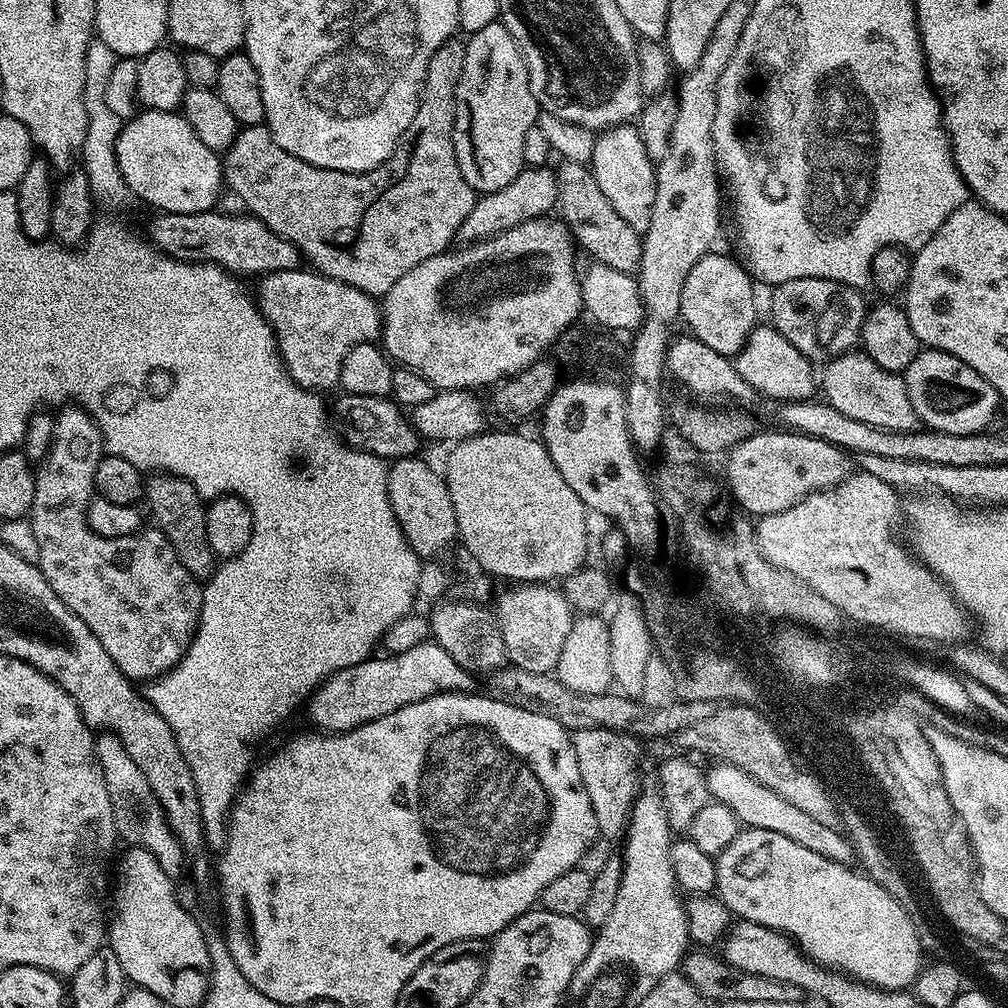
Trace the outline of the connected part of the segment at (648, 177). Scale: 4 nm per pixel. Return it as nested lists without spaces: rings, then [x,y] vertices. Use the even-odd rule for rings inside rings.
[[[631,123],[617,124],[615,128],[605,128],[594,142],[594,154],[590,165],[594,178],[598,178],[598,186],[606,198],[610,198],[610,206],[618,210],[618,214],[635,232],[645,233],[651,222],[654,210],[656,169],[657,165],[646,154],[646,146],[642,146],[642,138]]]

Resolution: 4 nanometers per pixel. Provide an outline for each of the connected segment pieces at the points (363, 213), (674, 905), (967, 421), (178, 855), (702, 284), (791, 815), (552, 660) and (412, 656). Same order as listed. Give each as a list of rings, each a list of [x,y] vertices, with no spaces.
[[[453,38],[447,40],[442,46],[438,46],[438,50],[434,50],[434,58],[430,58],[430,66],[426,66],[424,89],[420,91],[420,105],[414,114],[414,122],[410,122],[406,134],[400,139],[399,146],[396,147],[395,156],[388,161],[386,166],[375,168],[369,172],[339,172],[338,170],[319,168],[310,162],[302,162],[302,158],[294,158],[294,154],[286,154],[286,150],[282,150],[282,146],[278,146],[278,142],[274,142],[270,130],[264,124],[249,124],[237,131],[234,142],[229,146],[227,152],[223,153],[223,183],[227,187],[228,184],[232,187],[233,194],[248,207],[245,209],[251,215],[262,221],[270,230],[274,230],[274,234],[290,241],[299,250],[301,257],[307,263],[309,260],[312,263],[309,265],[321,276],[329,276],[346,286],[354,286],[368,296],[382,298],[390,290],[390,286],[394,286],[394,282],[398,282],[398,278],[402,278],[402,274],[414,270],[414,266],[418,266],[418,262],[426,262],[426,258],[434,258],[439,252],[449,251],[451,244],[448,243],[453,243],[456,240],[458,226],[462,226],[462,222],[466,222],[470,210],[474,210],[478,199],[478,193],[472,189],[470,182],[466,182],[466,178],[462,178],[462,174],[458,170],[458,158],[454,154],[454,142],[452,141],[452,127],[456,117],[456,87],[458,86],[458,78],[462,78],[462,62],[466,62],[464,46],[463,39]]]
[[[655,775],[643,777],[643,786],[636,796],[629,812],[629,821],[624,836],[622,849],[623,866],[619,890],[610,917],[604,926],[594,935],[592,946],[587,951],[580,966],[574,970],[569,991],[577,996],[585,994],[587,989],[604,973],[613,969],[616,964],[626,966],[634,974],[634,984],[639,995],[644,995],[654,985],[675,971],[683,961],[690,941],[688,939],[687,909],[679,889],[676,887],[673,866],[670,863],[672,827],[668,823],[668,811],[660,796],[658,780]]]
[[[924,348],[903,372],[906,394],[910,394],[910,406],[914,406],[917,421],[933,432],[946,434],[983,433],[984,428],[996,416],[996,407],[1002,404],[1000,395],[962,358],[946,354],[942,350]]]
[[[101,731],[96,736],[96,757],[106,778],[108,793],[112,799],[112,811],[115,812],[118,821],[119,835],[129,836],[133,845],[145,848],[147,852],[154,854],[154,858],[158,858],[158,866],[166,870],[166,874],[173,882],[179,881],[180,874],[186,870],[184,845],[168,825],[164,809],[156,803],[142,770],[138,770],[138,766],[134,766],[134,758],[126,754],[124,743],[112,731]]]
[[[712,250],[703,256],[694,266],[694,270],[686,274],[680,303],[680,320],[688,323],[687,331],[696,339],[706,342],[710,350],[718,350],[718,354],[729,358],[735,357],[742,350],[746,338],[758,323],[757,285],[747,267],[737,260],[723,256],[718,250]]]
[[[716,762],[711,766],[713,768],[708,768],[706,772],[711,799],[726,805],[741,825],[758,830],[774,830],[774,834],[782,834],[782,838],[790,838],[790,842],[798,842],[798,846],[806,846],[806,850],[814,850],[814,854],[822,854],[822,858],[830,862],[851,865],[857,859],[856,851],[843,831],[835,832],[832,824],[818,822],[818,818],[798,810],[794,802],[786,802],[782,794],[774,794],[774,790],[738,766],[727,762]]]
[[[520,582],[509,588],[512,589],[502,593],[500,601],[494,604],[494,615],[502,630],[502,642],[506,642],[508,664],[530,672],[551,673],[558,662],[558,654],[562,654],[566,634],[570,634],[574,609],[563,591],[548,582]]]
[[[425,642],[414,646],[414,650],[383,655],[358,662],[358,666],[346,666],[346,670],[337,670],[312,693],[306,709],[319,731],[325,734],[349,732],[440,692],[473,691],[473,673],[458,666],[438,643]]]

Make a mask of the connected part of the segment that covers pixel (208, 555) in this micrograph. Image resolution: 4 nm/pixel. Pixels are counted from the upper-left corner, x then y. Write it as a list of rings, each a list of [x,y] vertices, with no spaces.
[[[155,473],[145,483],[145,501],[148,500],[150,510],[156,522],[155,527],[164,534],[178,554],[178,560],[186,566],[192,577],[204,582],[214,575],[217,564],[206,533],[207,507],[202,496],[194,490],[194,486],[185,479],[168,473]]]

